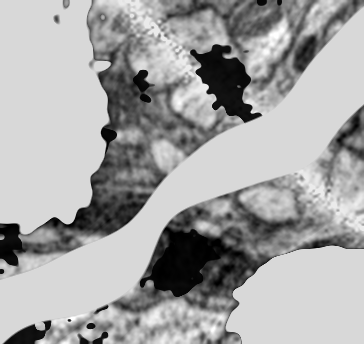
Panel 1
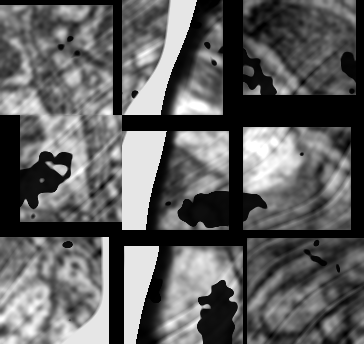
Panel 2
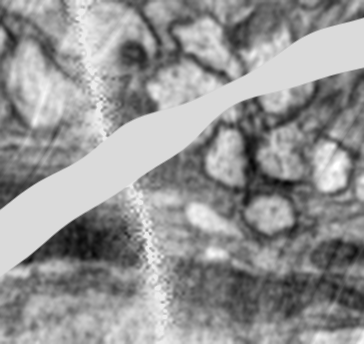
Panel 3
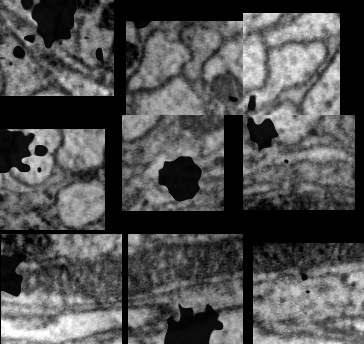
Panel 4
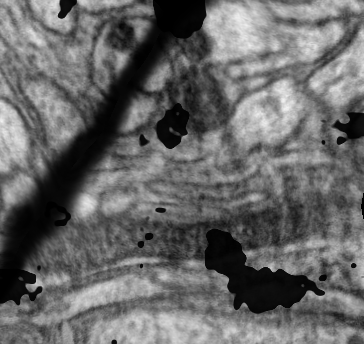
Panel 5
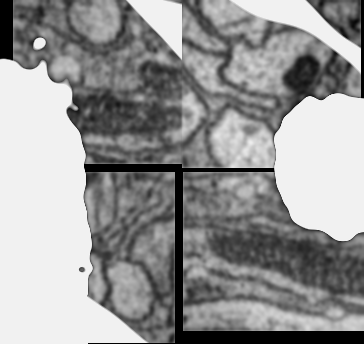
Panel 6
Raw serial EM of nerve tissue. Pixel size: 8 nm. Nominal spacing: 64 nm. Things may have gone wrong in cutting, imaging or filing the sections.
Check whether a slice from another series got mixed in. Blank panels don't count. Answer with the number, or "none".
2

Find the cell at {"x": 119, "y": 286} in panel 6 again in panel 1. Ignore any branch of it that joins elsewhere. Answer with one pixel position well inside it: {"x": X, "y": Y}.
{"x": 352, "y": 180}

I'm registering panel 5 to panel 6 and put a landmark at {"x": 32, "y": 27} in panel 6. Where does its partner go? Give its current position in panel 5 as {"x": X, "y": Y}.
{"x": 124, "y": 174}

